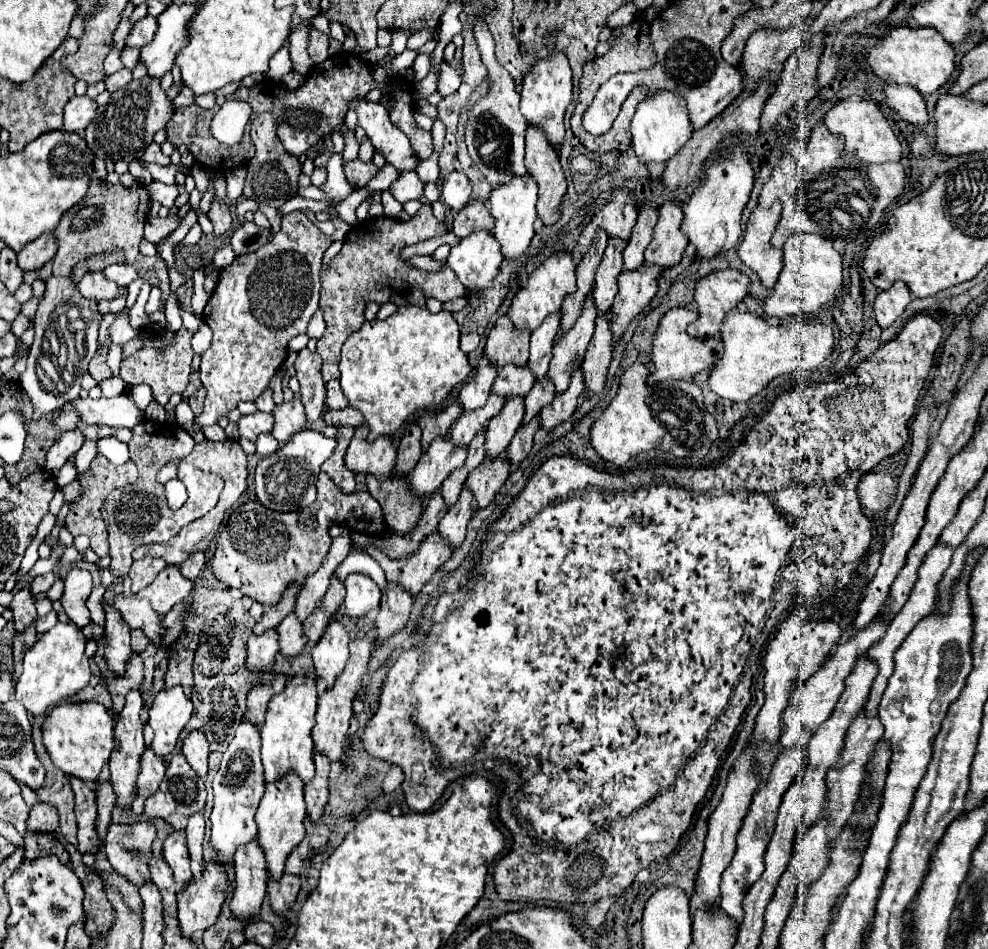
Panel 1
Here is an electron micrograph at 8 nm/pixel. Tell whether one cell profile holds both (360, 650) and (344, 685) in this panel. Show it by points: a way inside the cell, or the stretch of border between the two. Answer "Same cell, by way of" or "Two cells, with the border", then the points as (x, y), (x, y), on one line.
Same cell, by way of (356, 670)

